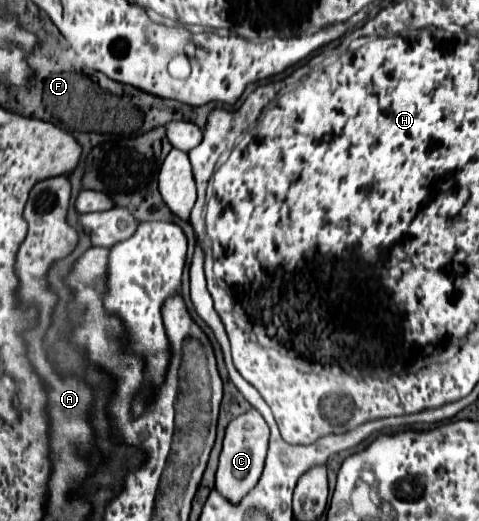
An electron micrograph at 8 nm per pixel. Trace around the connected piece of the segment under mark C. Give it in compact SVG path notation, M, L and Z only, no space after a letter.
M249 410L243 416L237 416L225 432L223 450L219 456L219 468L217 468L217 482L215 488L219 494L223 494L231 504L239 504L239 500L255 488L259 482L259 476L263 472L263 460L267 452L267 440L269 440L269 426L263 420L263 416L257 410Z

